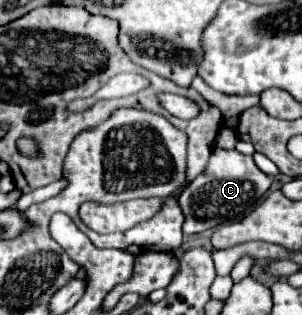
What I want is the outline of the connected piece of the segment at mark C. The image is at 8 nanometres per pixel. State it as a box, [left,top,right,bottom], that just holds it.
[179,149,271,235]

